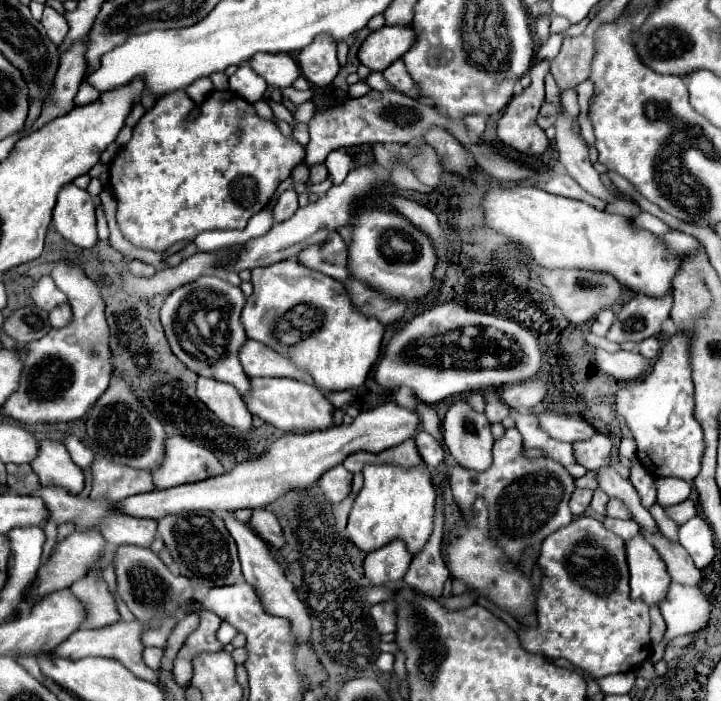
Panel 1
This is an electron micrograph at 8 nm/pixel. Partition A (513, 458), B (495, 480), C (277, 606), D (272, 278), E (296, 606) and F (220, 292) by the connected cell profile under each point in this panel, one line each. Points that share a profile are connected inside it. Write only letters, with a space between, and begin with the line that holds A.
A B
C E
D
F

